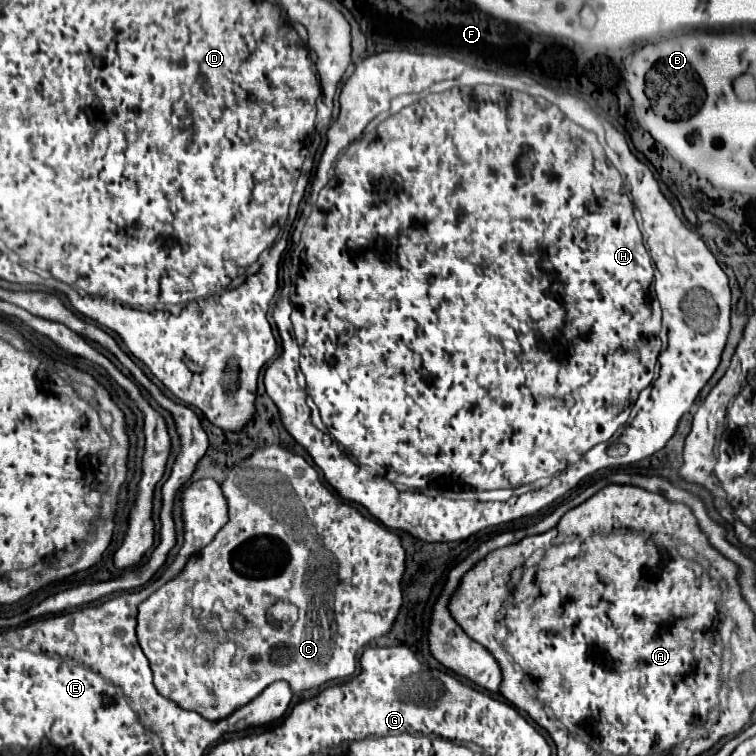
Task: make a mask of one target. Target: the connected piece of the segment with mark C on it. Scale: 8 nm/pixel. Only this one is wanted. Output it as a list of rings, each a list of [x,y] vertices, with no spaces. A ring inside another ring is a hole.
[[[280,446],[260,448],[250,458],[236,464],[230,470],[228,478],[224,480],[222,492],[226,494],[226,500],[228,500],[230,522],[216,534],[214,542],[210,542],[210,546],[206,546],[206,550],[202,550],[198,556],[194,556],[194,560],[190,560],[186,564],[186,568],[178,574],[178,578],[174,578],[172,582],[162,586],[158,592],[154,592],[148,600],[144,600],[140,604],[136,626],[138,644],[140,644],[142,652],[146,654],[148,662],[150,662],[150,668],[152,668],[152,674],[154,674],[154,686],[156,686],[158,694],[176,702],[184,710],[198,712],[200,716],[204,716],[208,720],[220,720],[220,718],[230,716],[236,708],[248,704],[266,686],[270,686],[276,680],[286,680],[292,686],[294,692],[304,692],[304,690],[322,686],[330,680],[350,678],[356,670],[356,654],[360,652],[360,648],[364,648],[370,640],[390,632],[390,628],[392,628],[392,624],[398,616],[398,610],[402,606],[400,580],[402,580],[402,574],[404,574],[404,560],[406,560],[400,538],[392,530],[384,528],[378,522],[370,522],[356,508],[344,506],[320,482],[316,470],[304,458],[284,450]],[[278,598],[284,598],[284,600],[288,600],[288,602],[292,602],[300,608],[300,618],[292,626],[292,630],[288,630],[288,632],[278,632],[276,628],[272,628],[266,622],[266,612]],[[226,620],[234,620],[234,626],[236,626],[236,622],[244,622],[248,626],[244,626],[242,630],[226,630]]]

